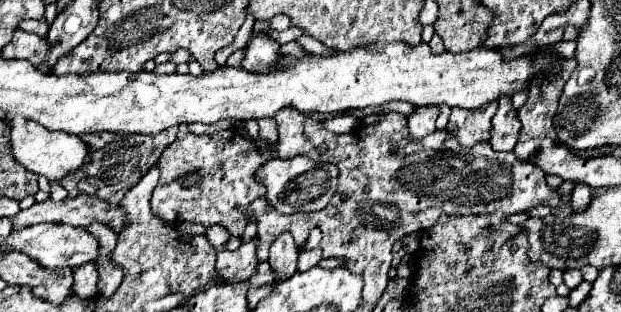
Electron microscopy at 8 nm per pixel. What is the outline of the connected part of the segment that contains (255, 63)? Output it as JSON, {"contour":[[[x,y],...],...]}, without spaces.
{"contour":[[[252,32],[246,44],[242,66],[246,70],[268,70],[268,66],[276,66],[276,62],[282,58],[278,54],[278,46],[280,44],[272,40],[268,34]]]}

